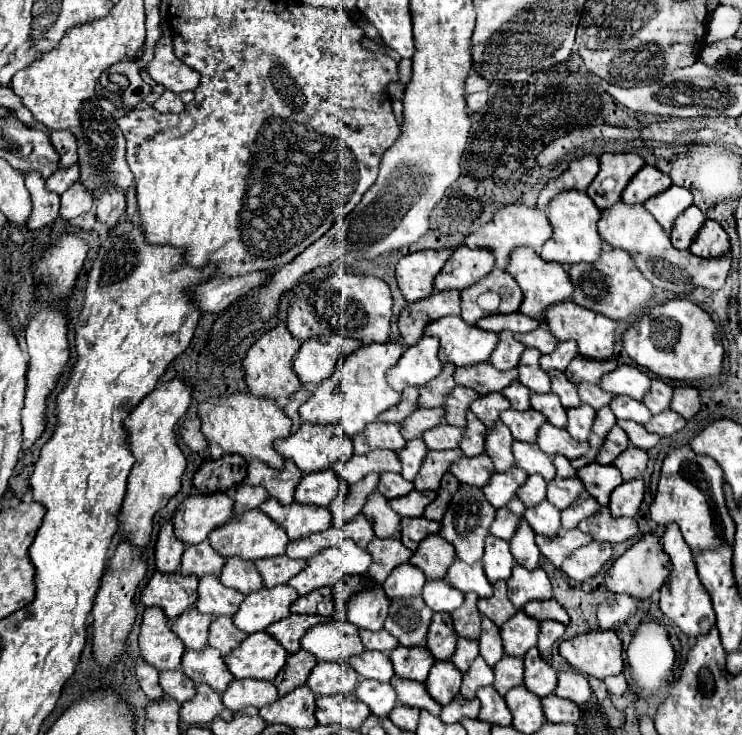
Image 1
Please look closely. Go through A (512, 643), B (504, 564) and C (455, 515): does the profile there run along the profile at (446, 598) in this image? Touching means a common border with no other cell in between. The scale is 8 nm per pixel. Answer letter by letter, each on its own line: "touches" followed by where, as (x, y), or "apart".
A: apart
B: apart
C: apart

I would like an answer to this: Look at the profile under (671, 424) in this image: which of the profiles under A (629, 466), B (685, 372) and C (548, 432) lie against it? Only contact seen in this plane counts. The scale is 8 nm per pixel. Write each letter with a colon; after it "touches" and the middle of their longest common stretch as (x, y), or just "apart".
A: apart
B: apart
C: apart

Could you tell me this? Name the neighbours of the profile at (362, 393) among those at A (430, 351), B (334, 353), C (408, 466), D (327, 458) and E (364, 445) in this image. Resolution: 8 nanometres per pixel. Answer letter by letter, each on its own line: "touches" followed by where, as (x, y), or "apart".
A: touches (390, 370)
B: touches (337, 365)
C: apart
D: touches (329, 425)
E: touches (366, 429)

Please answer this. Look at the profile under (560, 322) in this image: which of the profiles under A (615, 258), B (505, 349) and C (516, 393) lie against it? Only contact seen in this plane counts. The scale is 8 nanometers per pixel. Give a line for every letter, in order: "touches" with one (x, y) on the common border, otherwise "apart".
A: touches (592, 311)
B: apart
C: apart

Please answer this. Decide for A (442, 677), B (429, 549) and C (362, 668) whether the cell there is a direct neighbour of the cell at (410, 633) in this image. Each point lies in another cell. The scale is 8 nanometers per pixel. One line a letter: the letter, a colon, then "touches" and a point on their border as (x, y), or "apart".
A: apart
B: apart
C: apart

